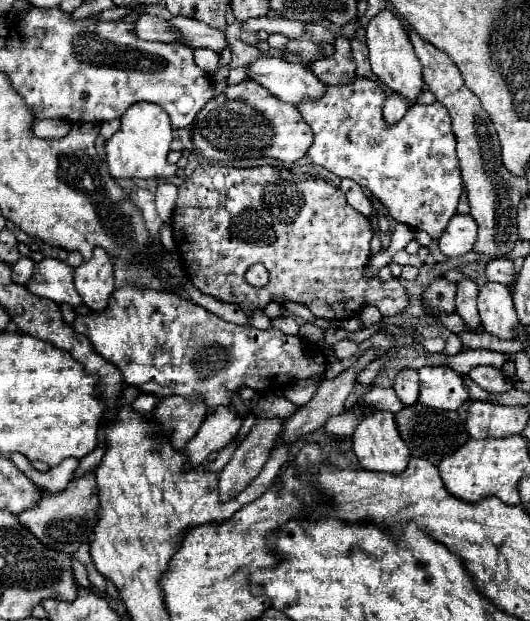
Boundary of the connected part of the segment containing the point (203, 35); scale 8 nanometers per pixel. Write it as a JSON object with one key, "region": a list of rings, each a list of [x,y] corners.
{"region":[[[173,18],[173,26],[187,38],[187,46],[191,48],[211,48],[215,52],[221,52],[229,46],[227,36],[221,30],[215,30],[207,26],[205,22],[195,22],[193,18]]]}

